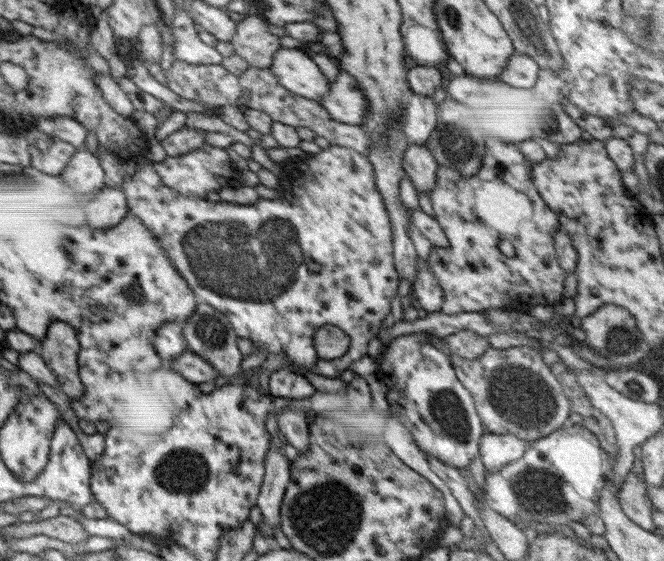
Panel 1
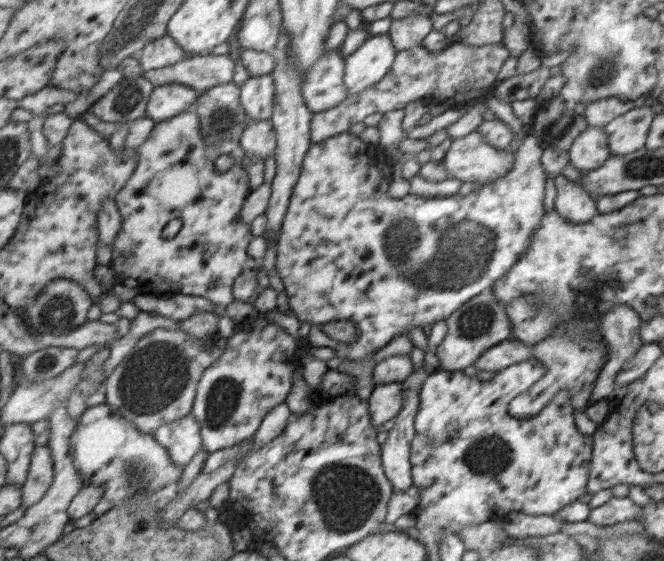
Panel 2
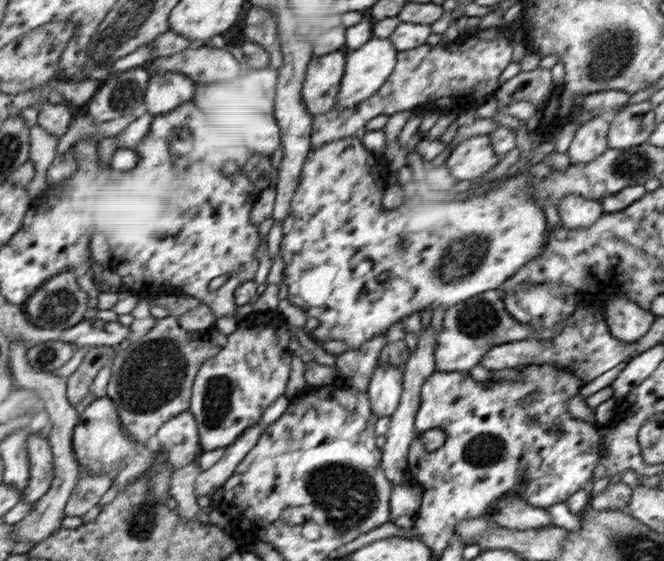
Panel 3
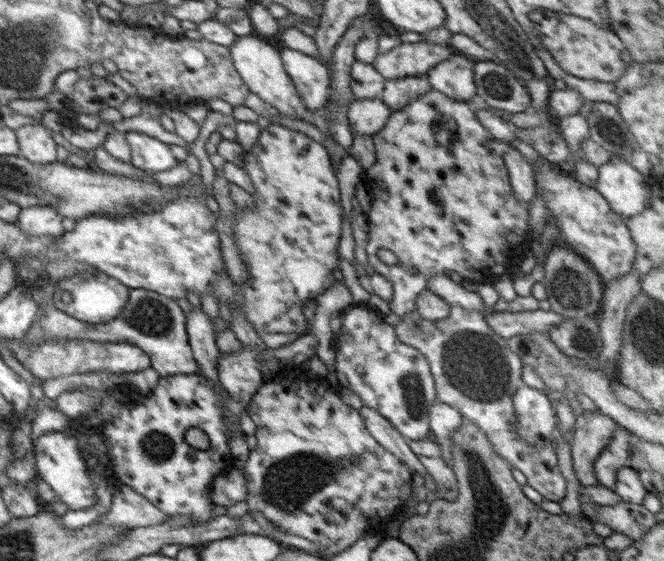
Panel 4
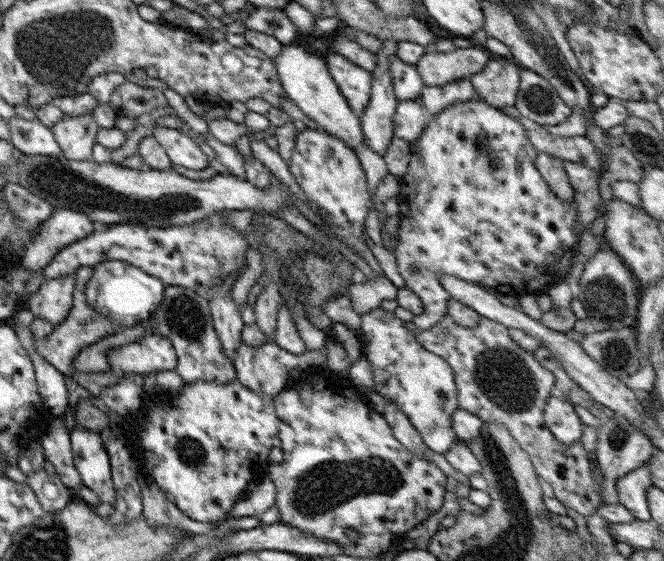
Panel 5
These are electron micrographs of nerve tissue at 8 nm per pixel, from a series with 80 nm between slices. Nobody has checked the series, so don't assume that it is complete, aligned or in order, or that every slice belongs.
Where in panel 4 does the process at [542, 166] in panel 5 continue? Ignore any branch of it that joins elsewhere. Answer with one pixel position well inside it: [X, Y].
[522, 174]

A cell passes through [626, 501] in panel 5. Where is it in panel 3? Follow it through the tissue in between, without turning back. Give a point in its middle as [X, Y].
[13, 454]

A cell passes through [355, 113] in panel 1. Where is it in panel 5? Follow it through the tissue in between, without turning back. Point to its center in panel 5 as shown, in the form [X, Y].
[356, 84]

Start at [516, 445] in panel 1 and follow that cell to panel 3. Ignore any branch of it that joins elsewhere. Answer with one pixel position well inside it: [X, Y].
[179, 438]

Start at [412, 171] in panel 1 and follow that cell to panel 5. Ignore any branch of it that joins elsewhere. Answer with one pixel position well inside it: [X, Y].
[408, 121]

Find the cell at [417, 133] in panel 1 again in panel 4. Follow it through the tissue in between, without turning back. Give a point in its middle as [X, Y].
[367, 83]

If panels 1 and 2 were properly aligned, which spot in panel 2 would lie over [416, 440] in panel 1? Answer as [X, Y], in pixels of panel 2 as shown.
[257, 424]

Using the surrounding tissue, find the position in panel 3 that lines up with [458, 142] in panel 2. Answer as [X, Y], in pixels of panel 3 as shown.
[458, 146]

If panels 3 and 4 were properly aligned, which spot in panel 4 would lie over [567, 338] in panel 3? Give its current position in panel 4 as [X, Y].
[69, 339]

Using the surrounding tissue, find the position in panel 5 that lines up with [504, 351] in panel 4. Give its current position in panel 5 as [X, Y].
[536, 367]

